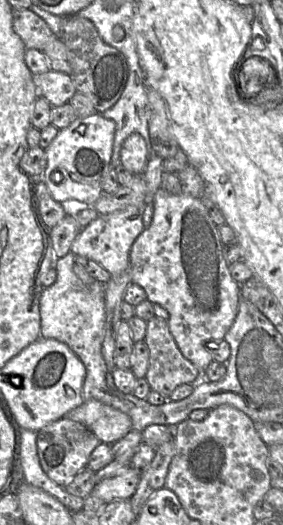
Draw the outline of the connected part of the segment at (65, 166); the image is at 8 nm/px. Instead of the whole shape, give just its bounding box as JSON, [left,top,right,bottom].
[41,113,116,215]

